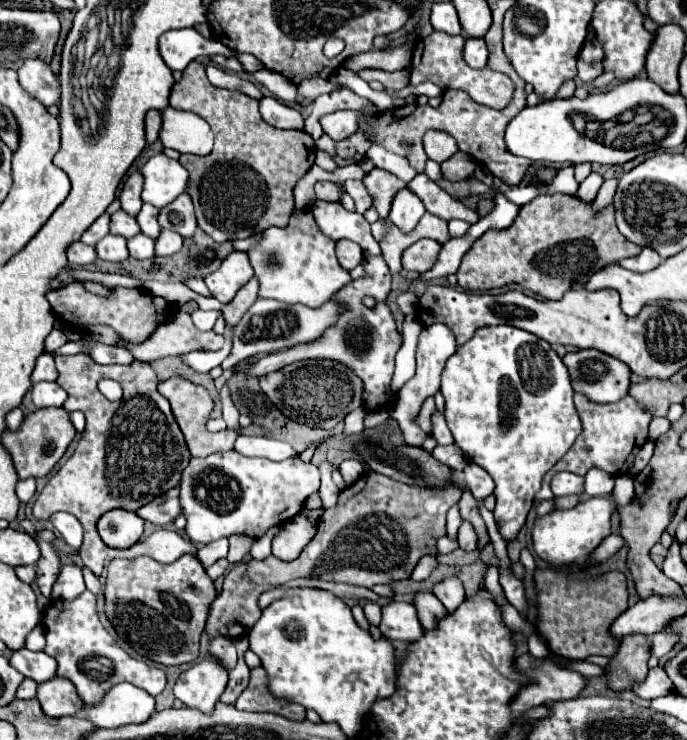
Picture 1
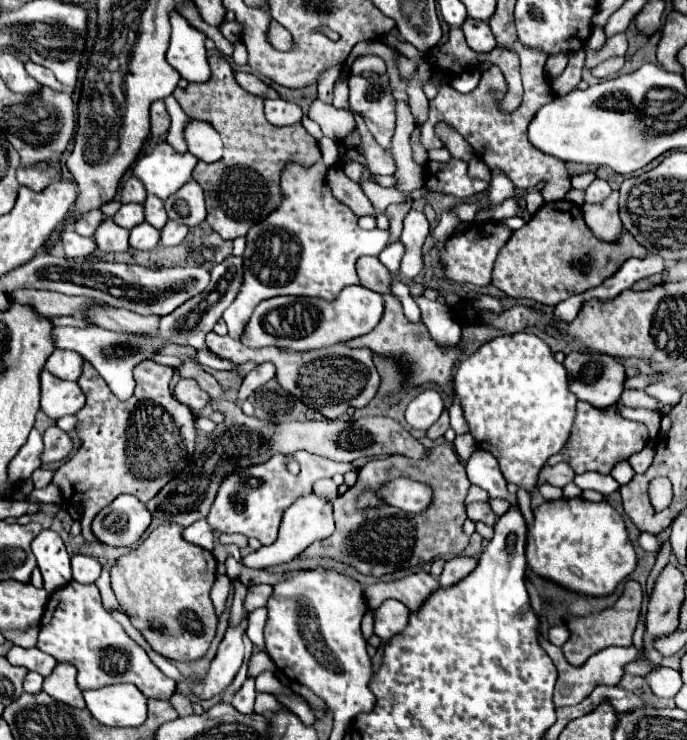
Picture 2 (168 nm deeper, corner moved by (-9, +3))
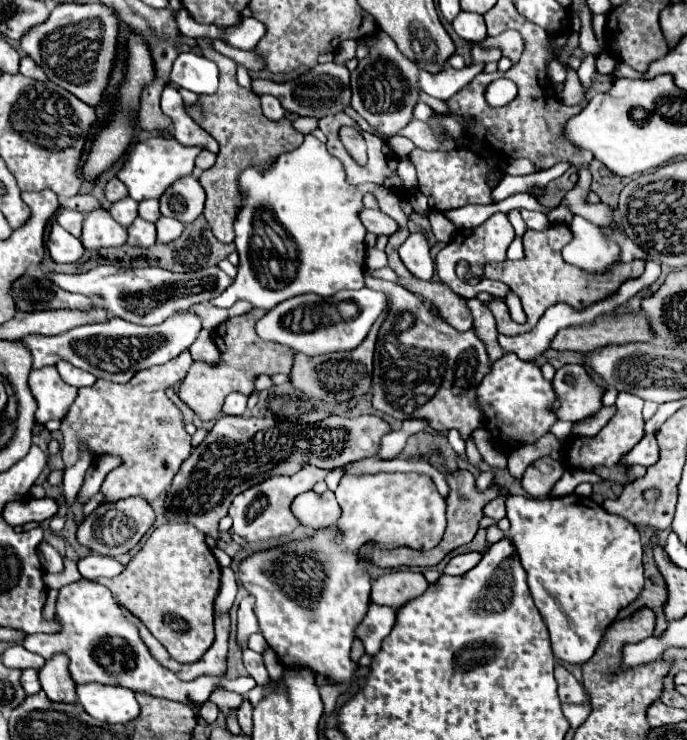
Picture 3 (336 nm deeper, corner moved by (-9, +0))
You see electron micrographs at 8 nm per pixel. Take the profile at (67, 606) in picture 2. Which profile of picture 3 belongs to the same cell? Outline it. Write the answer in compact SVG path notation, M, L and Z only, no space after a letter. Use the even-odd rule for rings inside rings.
M79 579L75 583L61 587L57 597L55 619L61 625L61 631L57 631L57 635L47 635L47 633L27 635L21 645L27 651L37 653L45 659L51 659L51 655L55 653L65 653L71 659L69 673L77 685L83 683L121 685L135 693L147 693L151 697L163 697L181 703L183 699L191 699L191 703L205 703L215 687L223 687L227 691L235 691L241 695L249 693L255 687L253 677L237 677L231 681L225 677L199 677L189 683L177 679L175 673L161 667L151 657L151 653L147 651L145 643L137 633L137 627L123 619L111 591L107 591L107 587L99 583Z

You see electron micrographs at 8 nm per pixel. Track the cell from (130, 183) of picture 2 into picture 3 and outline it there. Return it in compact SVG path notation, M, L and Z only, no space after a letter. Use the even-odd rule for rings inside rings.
M115 177L115 179L109 179L109 183L107 183L107 187L105 187L105 195L107 195L109 201L115 203L115 201L127 197L127 187L123 187L123 183L119 183L117 177Z

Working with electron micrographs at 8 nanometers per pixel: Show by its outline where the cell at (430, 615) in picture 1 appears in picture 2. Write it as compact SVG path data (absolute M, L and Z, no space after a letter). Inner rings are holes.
M417 572L417 574L409 574L405 578L399 580L391 580L391 582L375 582L371 586L365 588L365 598L371 610L379 608L379 604L387 598L395 598L399 602L403 602L411 612L419 610L423 600L435 590L439 588L439 582L427 574L427 572Z

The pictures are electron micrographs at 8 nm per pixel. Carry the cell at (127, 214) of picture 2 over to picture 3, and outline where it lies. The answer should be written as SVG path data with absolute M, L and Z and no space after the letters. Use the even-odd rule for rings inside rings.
M125 197L117 203L113 203L109 213L117 223L121 223L123 227L129 227L137 219L137 201L133 201L131 197Z

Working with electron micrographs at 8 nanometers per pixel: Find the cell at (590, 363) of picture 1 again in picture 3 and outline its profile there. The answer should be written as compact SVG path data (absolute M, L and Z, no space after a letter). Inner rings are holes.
M563 365L557 369L553 389L561 401L557 417L563 421L593 417L603 407L605 389L591 379L583 365Z

